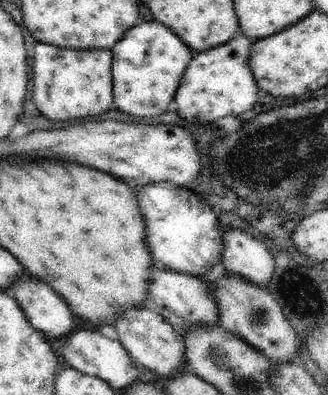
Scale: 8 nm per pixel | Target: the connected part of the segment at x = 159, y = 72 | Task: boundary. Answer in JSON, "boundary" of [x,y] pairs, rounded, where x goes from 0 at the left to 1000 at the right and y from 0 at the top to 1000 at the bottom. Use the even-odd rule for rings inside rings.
{"boundary":[[[427,51],[348,114],[341,129],[341,271],[427,301],[463,301],[506,281],[530,256],[540,220],[595,137],[534,84],[476,51]]]}

